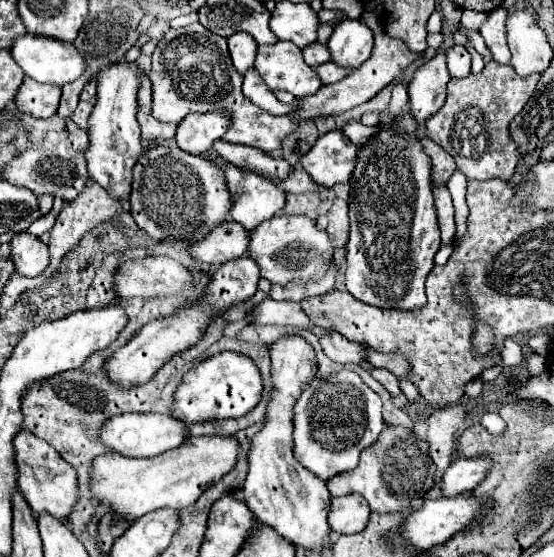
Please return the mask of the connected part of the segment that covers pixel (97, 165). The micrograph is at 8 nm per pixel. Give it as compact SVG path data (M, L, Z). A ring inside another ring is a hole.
M136 61L114 63L108 69L100 71L98 97L88 119L90 145L88 151L84 153L88 163L88 175L100 187L104 187L110 193L110 197L118 201L128 201L130 185L132 185L132 167L142 155L140 125L136 119L140 77L142 77L142 69L136 65Z

